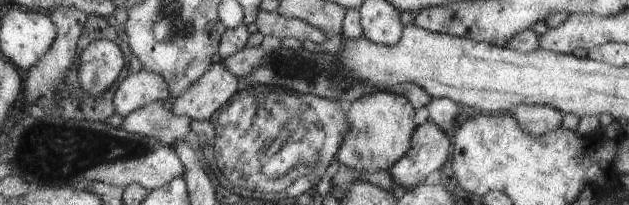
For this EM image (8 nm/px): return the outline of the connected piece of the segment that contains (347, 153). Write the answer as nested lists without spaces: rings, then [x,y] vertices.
[[[377,89],[372,94],[364,94],[346,106],[346,118],[350,122],[350,132],[342,139],[337,159],[358,172],[388,171],[412,147],[414,124],[413,103],[408,97],[397,92]]]

